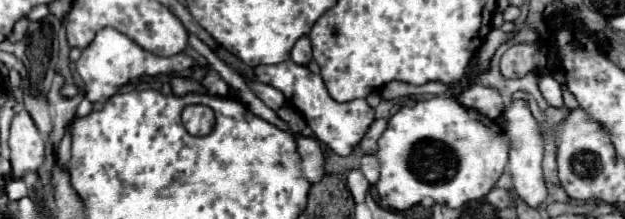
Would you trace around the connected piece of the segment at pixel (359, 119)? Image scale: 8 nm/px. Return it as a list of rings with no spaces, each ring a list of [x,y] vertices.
[[[285,60],[275,66],[257,66],[255,74],[261,82],[265,82],[273,88],[279,88],[285,94],[285,100],[303,114],[309,128],[317,136],[317,140],[327,144],[339,156],[349,156],[353,152],[353,148],[361,142],[365,132],[369,130],[371,122],[375,120],[375,110],[365,100],[351,100],[345,104],[335,102],[329,96],[325,84],[323,84],[323,78],[313,74],[309,68],[295,64],[293,60]]]

